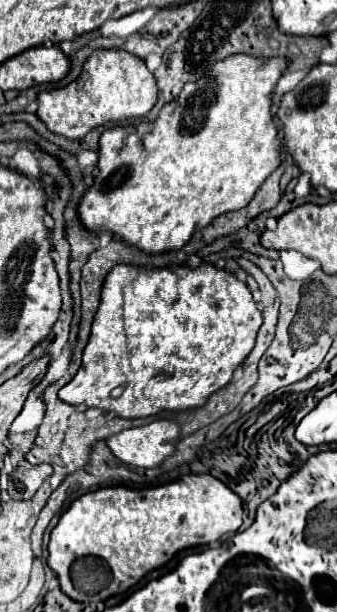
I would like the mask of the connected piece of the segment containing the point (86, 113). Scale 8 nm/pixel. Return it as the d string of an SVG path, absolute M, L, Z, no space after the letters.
M96 50L84 64L78 80L60 90L38 94L36 116L52 134L68 140L80 140L96 126L146 116L156 104L158 90L154 76L146 70L144 60L120 50Z

